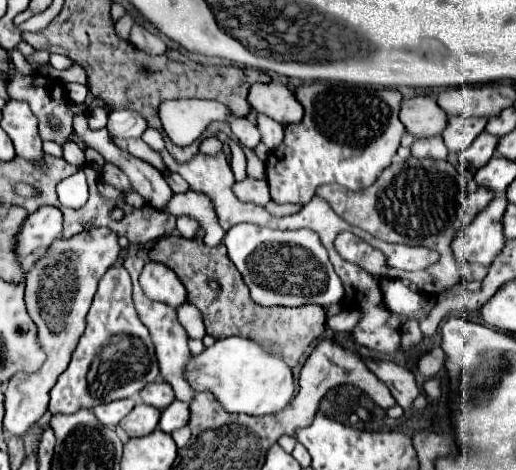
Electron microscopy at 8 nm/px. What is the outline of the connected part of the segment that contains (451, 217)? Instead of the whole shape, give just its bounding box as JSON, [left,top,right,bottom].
[315,158,488,294]

